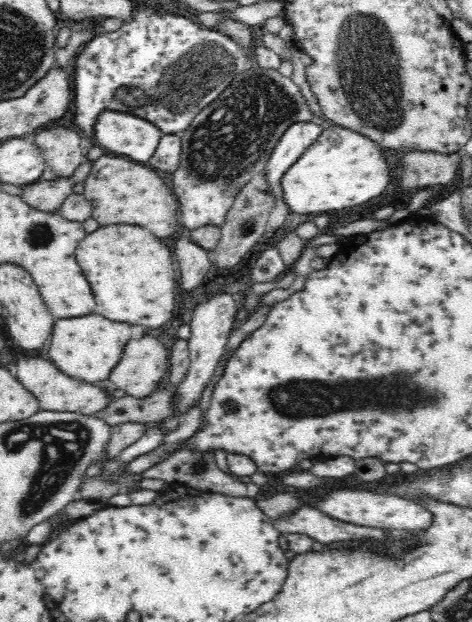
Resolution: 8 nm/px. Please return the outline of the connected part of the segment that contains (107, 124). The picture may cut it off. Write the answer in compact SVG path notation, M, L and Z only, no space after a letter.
M102 111L94 125L94 143L107 153L147 165L163 132L153 123L121 111Z

